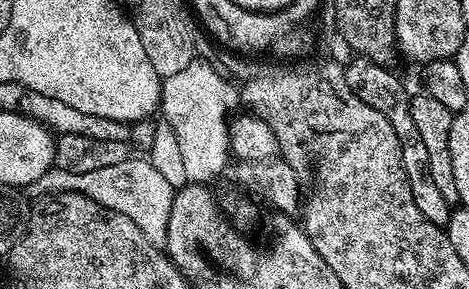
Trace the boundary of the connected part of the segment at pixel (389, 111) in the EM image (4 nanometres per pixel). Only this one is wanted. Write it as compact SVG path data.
M354 56L353 60L345 66L347 87L367 103L367 107L375 107L379 115L383 115L395 127L395 135L401 144L401 162L411 187L411 195L415 199L415 207L423 211L423 219L444 227L449 222L451 207L443 194L436 189L435 179L431 179L431 167L427 163L427 147L423 147L423 139L419 139L419 131L415 131L415 123L411 120L409 110L410 94L405 93L405 85L393 74L392 68L371 63L371 59Z

